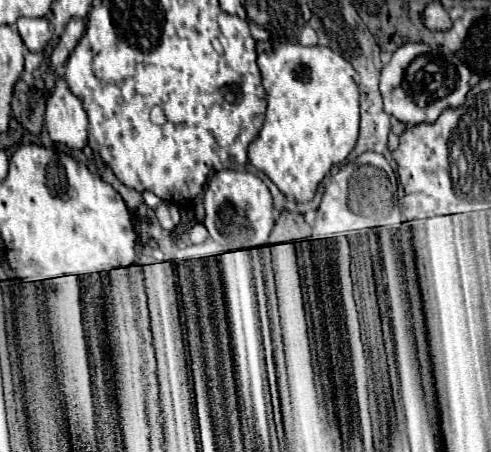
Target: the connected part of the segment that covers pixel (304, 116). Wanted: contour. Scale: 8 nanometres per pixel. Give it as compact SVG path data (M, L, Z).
M281 42L271 51L261 53L257 65L261 69L267 111L259 137L247 149L247 159L255 169L263 171L287 199L307 203L313 199L319 183L331 167L341 163L355 147L359 133L359 87L355 81L355 69L329 47L305 47L297 42Z

